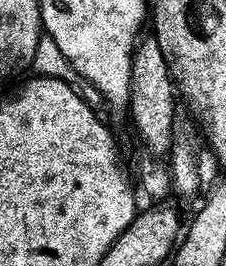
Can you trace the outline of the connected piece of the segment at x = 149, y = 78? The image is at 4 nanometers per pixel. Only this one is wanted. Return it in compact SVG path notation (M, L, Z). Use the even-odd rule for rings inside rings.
M152 34L143 35L135 43L129 80L128 115L130 114L136 132L147 149L145 151L151 157L165 157L171 148L174 124L178 117L174 104L176 88L170 73L169 62L163 56L159 42Z

